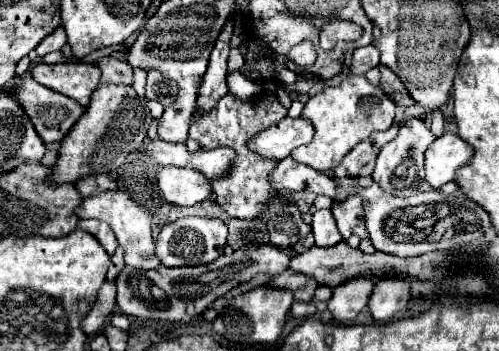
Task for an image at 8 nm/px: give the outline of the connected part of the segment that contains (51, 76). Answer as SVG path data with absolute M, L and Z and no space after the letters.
M38 63L30 73L34 81L72 97L82 107L88 107L90 95L100 83L100 67L94 63Z

